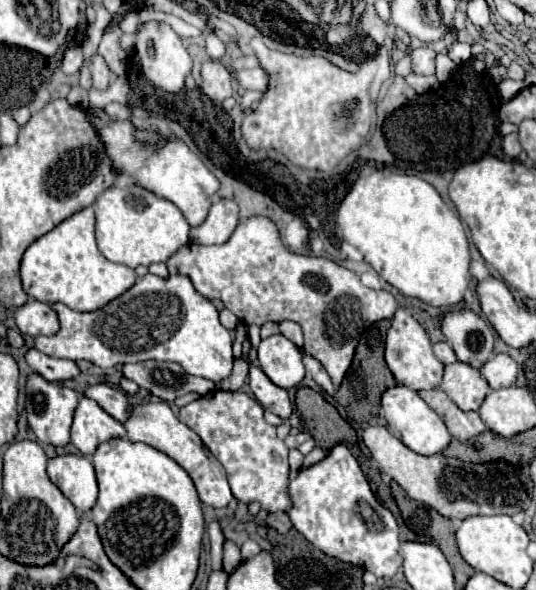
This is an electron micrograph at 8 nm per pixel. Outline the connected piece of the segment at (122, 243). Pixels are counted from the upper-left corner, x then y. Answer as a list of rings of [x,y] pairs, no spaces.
[[[108,187],[94,203],[96,211],[96,241],[106,259],[128,267],[164,263],[178,247],[188,243],[190,225],[180,209],[168,199],[160,199],[154,193],[132,187]]]

